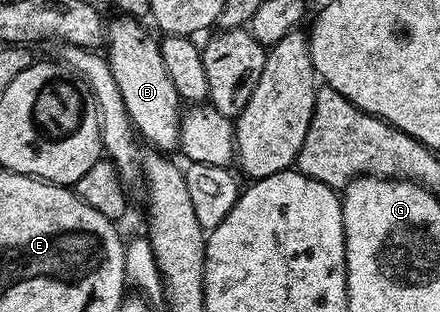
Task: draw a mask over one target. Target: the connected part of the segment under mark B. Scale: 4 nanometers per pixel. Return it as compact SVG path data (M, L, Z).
M118 17L107 22L105 57L117 88L121 88L121 100L125 100L134 132L160 152L174 151L179 144L181 99L177 88L173 88L173 80L169 80L165 60L161 60L156 35L151 35L138 18Z

